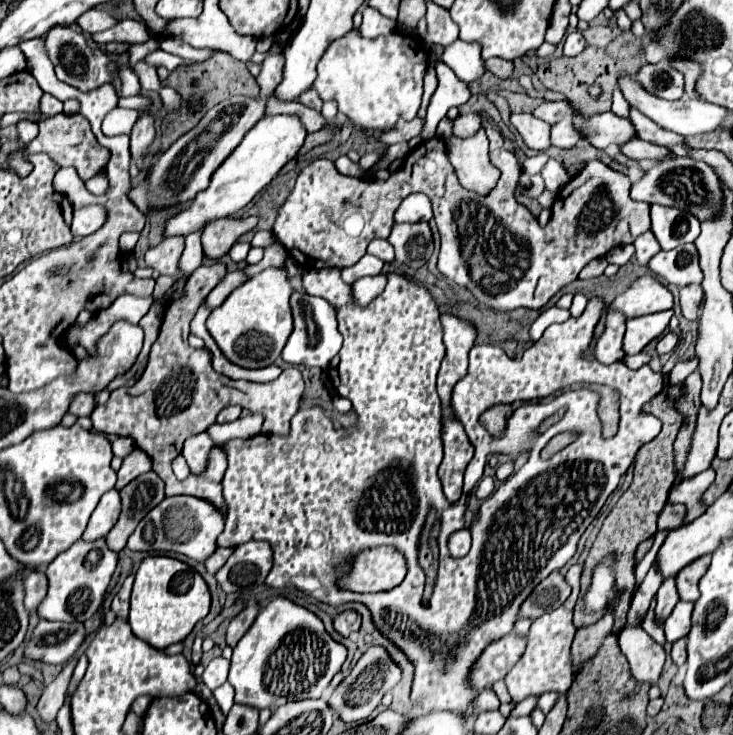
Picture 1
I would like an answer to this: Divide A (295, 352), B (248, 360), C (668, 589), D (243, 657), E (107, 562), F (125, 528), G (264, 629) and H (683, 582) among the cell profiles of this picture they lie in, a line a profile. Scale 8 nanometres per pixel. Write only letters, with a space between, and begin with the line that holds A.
A
B
C
D G
E
F
H

